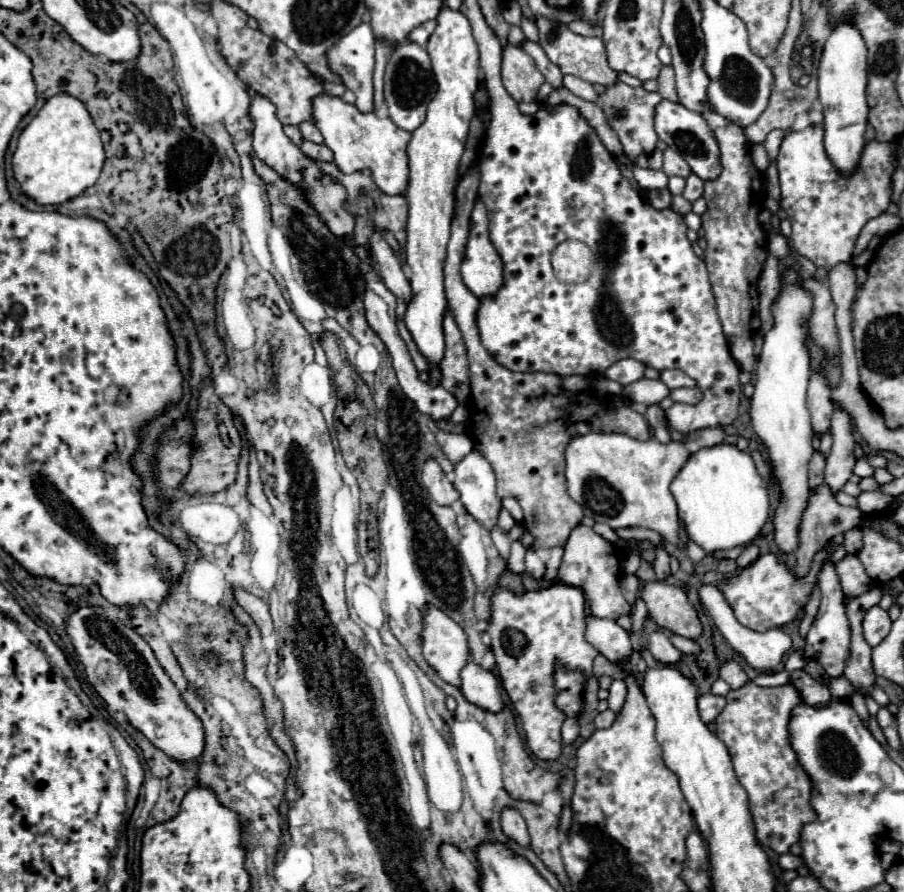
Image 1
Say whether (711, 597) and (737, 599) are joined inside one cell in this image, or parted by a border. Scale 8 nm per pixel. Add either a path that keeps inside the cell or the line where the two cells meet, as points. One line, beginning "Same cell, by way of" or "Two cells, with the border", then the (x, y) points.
Two cells, with the border (715, 583), (716, 587), (723, 593), (727, 604), (733, 609), (735, 618), (743, 626), (755, 630), (755, 632), (782, 629)

